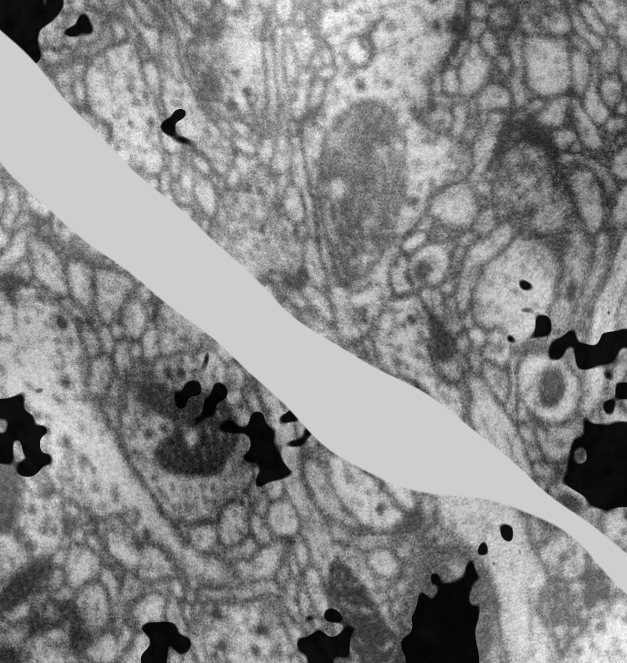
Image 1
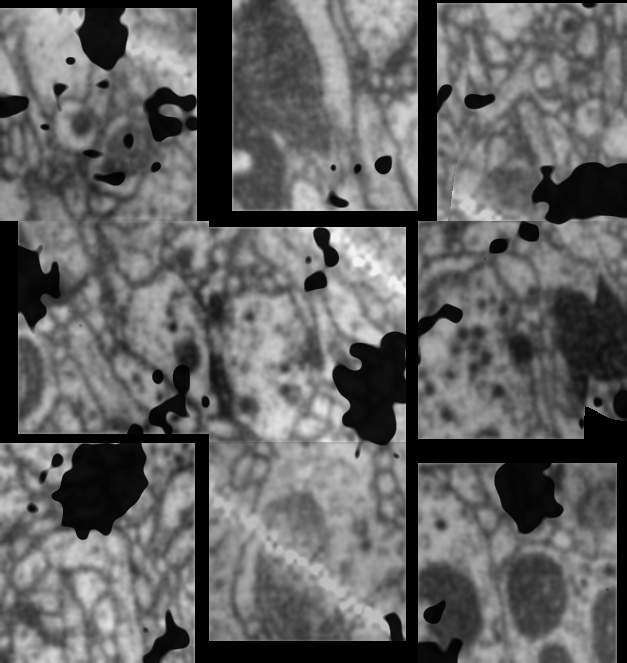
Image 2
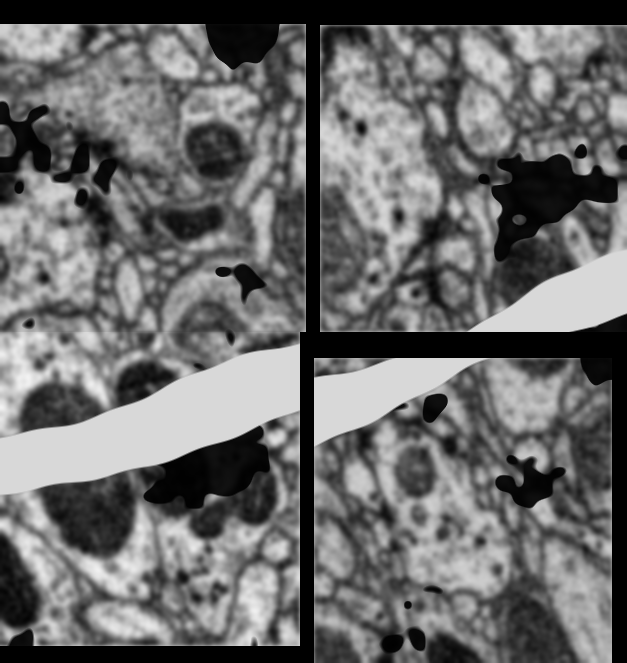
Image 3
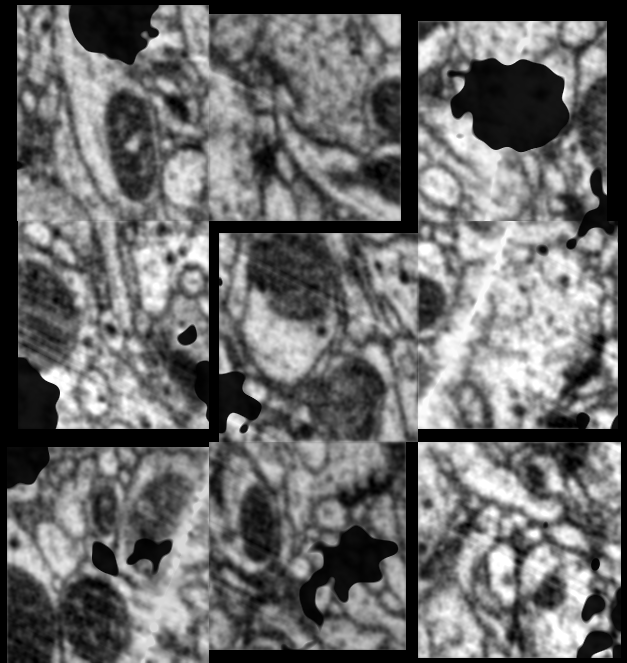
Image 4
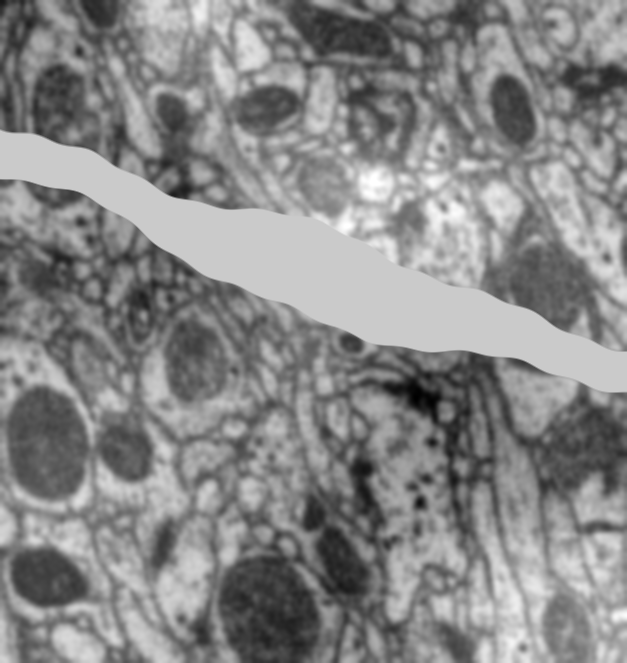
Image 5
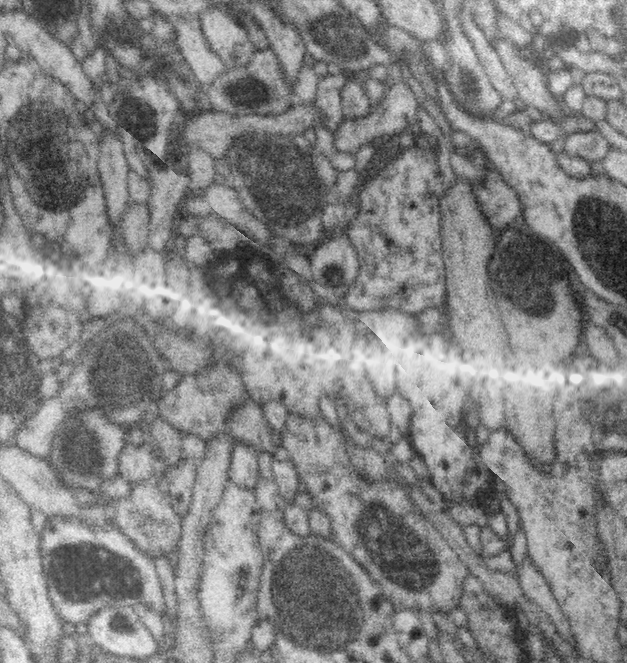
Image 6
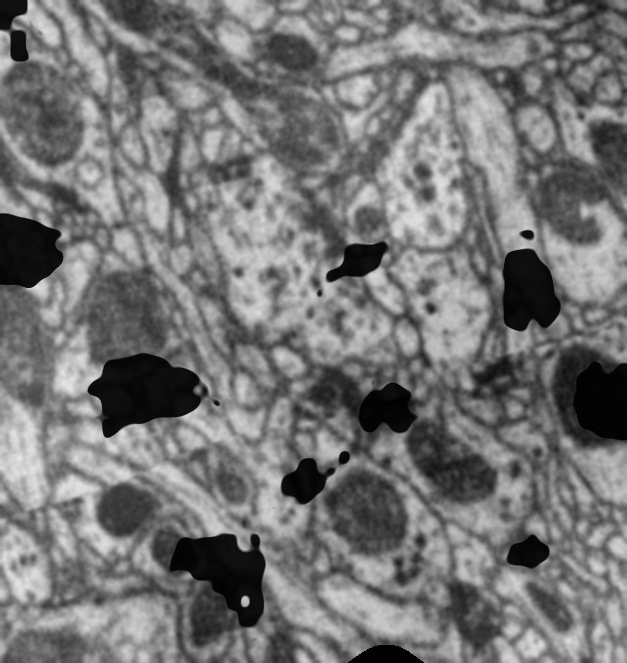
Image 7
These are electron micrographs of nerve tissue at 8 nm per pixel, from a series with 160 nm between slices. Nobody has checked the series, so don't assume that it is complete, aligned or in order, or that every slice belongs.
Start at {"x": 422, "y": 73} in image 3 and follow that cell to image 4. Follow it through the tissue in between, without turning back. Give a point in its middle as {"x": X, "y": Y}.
{"x": 589, "y": 239}

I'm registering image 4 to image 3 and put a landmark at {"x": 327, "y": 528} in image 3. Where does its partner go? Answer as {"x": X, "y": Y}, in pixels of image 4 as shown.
{"x": 456, "y": 632}

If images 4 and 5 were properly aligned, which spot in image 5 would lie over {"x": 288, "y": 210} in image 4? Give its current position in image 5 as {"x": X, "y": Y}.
{"x": 134, "y": 252}

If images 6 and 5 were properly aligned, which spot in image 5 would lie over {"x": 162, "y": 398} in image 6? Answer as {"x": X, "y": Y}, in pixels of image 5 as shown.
{"x": 126, "y": 397}

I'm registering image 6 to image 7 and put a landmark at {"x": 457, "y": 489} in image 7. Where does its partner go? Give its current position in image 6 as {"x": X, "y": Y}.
{"x": 408, "y": 584}

